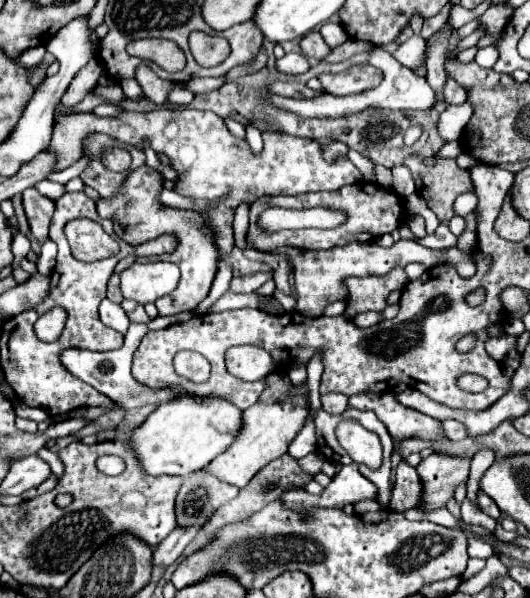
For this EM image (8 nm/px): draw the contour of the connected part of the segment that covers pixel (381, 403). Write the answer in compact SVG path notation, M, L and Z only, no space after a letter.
M383 392L383 394L355 394L349 398L349 406L357 410L373 410L379 420L387 426L389 434L395 440L405 440L405 438L427 438L427 440L439 440L441 438L441 422L421 414L417 410L405 408L399 404L393 392Z

